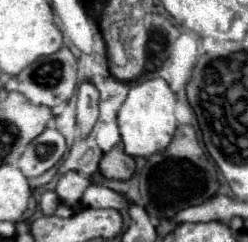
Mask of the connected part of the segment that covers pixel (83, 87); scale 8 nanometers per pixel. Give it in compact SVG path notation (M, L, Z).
M90 80L82 82L78 88L78 104L76 104L82 138L86 138L86 134L90 134L92 126L98 120L98 100L100 100L98 88Z

